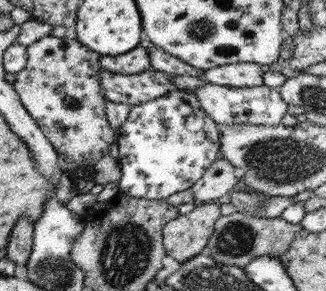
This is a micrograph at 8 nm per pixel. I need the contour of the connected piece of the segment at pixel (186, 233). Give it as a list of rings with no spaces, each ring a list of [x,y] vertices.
[[[209,202],[196,204],[195,208],[189,213],[167,221],[162,228],[162,243],[165,255],[173,257],[178,262],[183,262],[204,252],[204,247],[212,235],[214,222],[219,217],[219,202]]]

